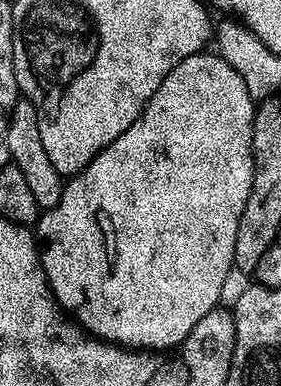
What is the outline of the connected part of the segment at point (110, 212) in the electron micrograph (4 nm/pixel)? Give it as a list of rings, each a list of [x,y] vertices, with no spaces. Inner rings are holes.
[[[203,51],[184,59],[160,83],[160,87],[146,104],[141,117],[135,121],[120,139],[116,139],[106,149],[100,150],[92,163],[81,173],[71,176],[65,182],[63,197],[55,209],[47,209],[38,218],[37,236],[41,241],[40,256],[46,279],[54,290],[54,298],[63,310],[76,315],[78,323],[91,334],[123,347],[133,347],[138,351],[155,351],[181,346],[186,336],[214,309],[219,308],[222,288],[226,285],[234,269],[234,252],[240,219],[246,210],[250,192],[254,186],[256,168],[256,146],[254,143],[254,105],[256,99],[248,91],[244,79],[222,57],[214,51]]]

